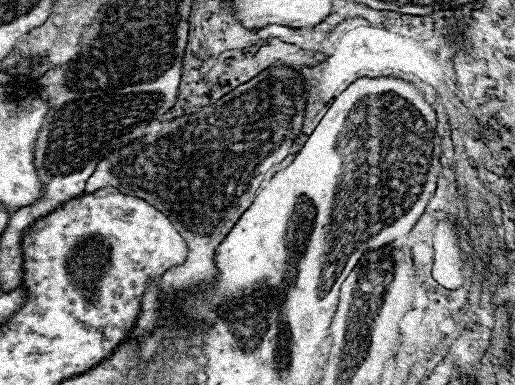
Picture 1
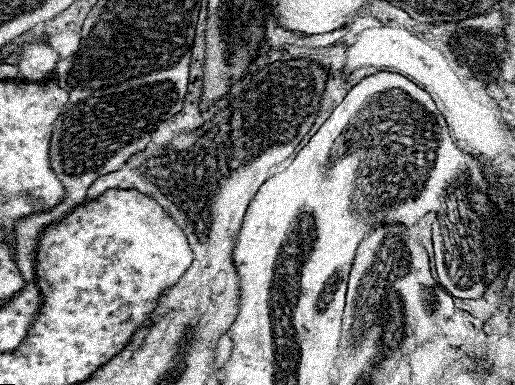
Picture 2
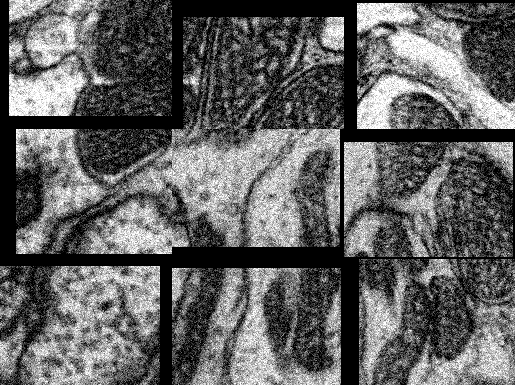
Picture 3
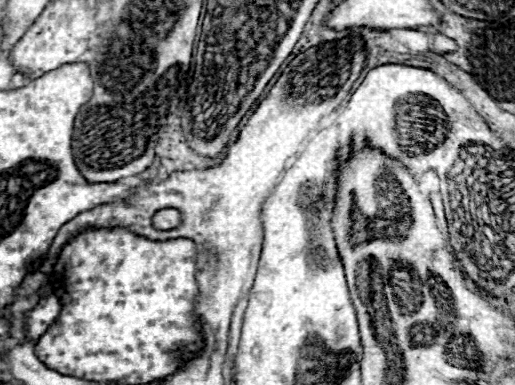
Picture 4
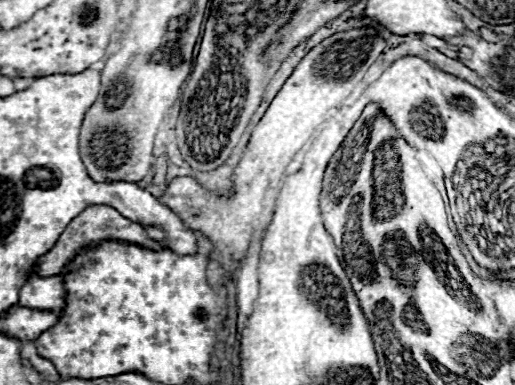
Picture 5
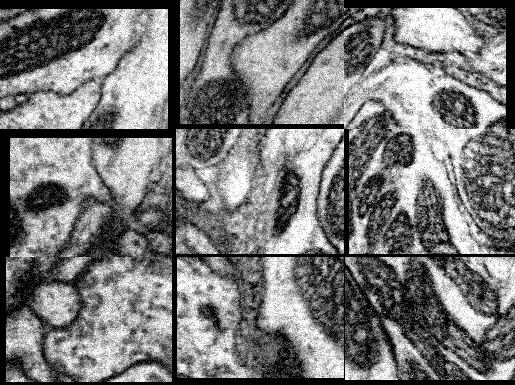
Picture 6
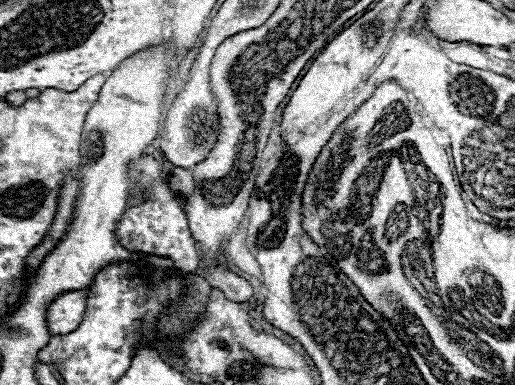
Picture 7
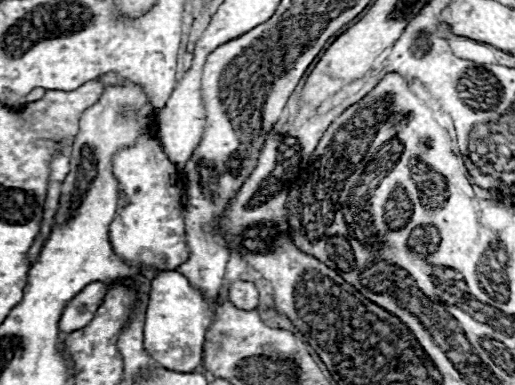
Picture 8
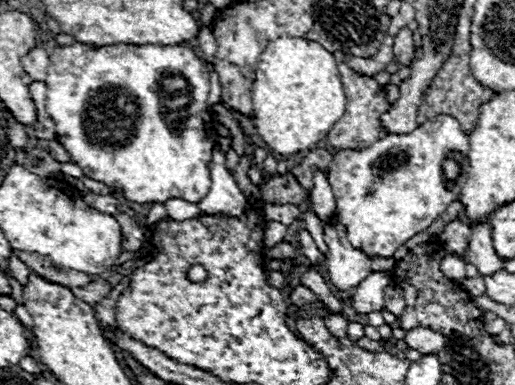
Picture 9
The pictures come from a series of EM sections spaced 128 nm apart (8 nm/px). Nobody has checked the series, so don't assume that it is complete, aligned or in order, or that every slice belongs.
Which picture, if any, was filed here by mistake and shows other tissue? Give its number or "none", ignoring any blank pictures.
9

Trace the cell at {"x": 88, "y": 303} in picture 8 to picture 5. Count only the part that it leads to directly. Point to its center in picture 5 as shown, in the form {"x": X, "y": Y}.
{"x": 42, "y": 293}

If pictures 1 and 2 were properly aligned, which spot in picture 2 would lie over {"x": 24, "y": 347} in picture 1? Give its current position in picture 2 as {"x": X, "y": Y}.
{"x": 24, "y": 347}

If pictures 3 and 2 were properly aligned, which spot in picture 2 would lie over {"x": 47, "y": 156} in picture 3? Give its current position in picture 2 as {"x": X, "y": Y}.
{"x": 31, "y": 159}

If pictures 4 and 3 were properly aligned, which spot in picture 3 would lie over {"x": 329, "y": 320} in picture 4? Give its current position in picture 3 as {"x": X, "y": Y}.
{"x": 326, "y": 331}

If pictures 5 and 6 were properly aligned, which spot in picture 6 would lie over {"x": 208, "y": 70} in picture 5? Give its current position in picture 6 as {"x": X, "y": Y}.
{"x": 216, "y": 65}

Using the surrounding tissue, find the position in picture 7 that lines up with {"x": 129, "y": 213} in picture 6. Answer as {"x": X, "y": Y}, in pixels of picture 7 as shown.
{"x": 120, "y": 203}

